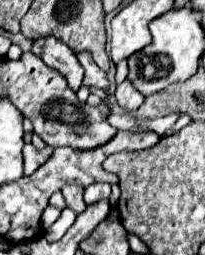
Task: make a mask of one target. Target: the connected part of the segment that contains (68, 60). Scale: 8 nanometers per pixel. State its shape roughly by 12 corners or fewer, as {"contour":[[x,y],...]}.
{"contour":[[39,37],[33,53],[67,77],[73,91],[81,87],[83,67],[57,37]]}

